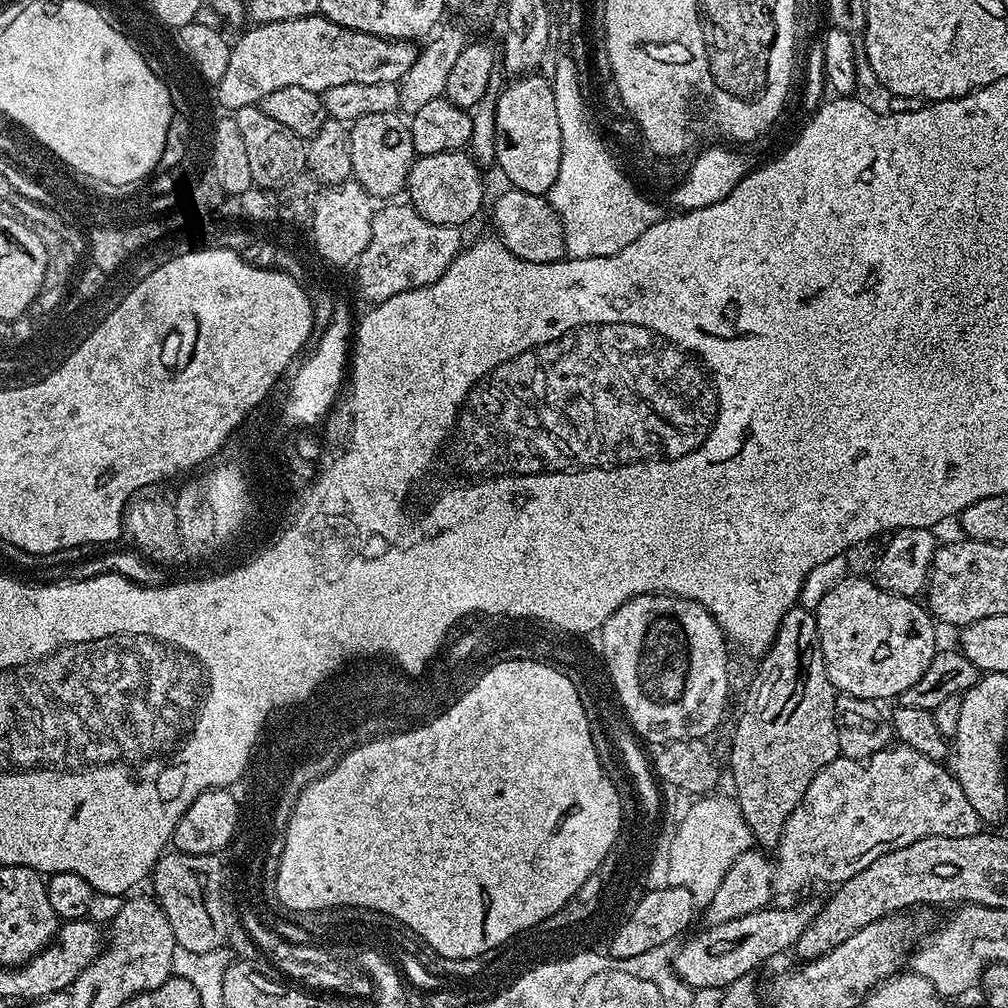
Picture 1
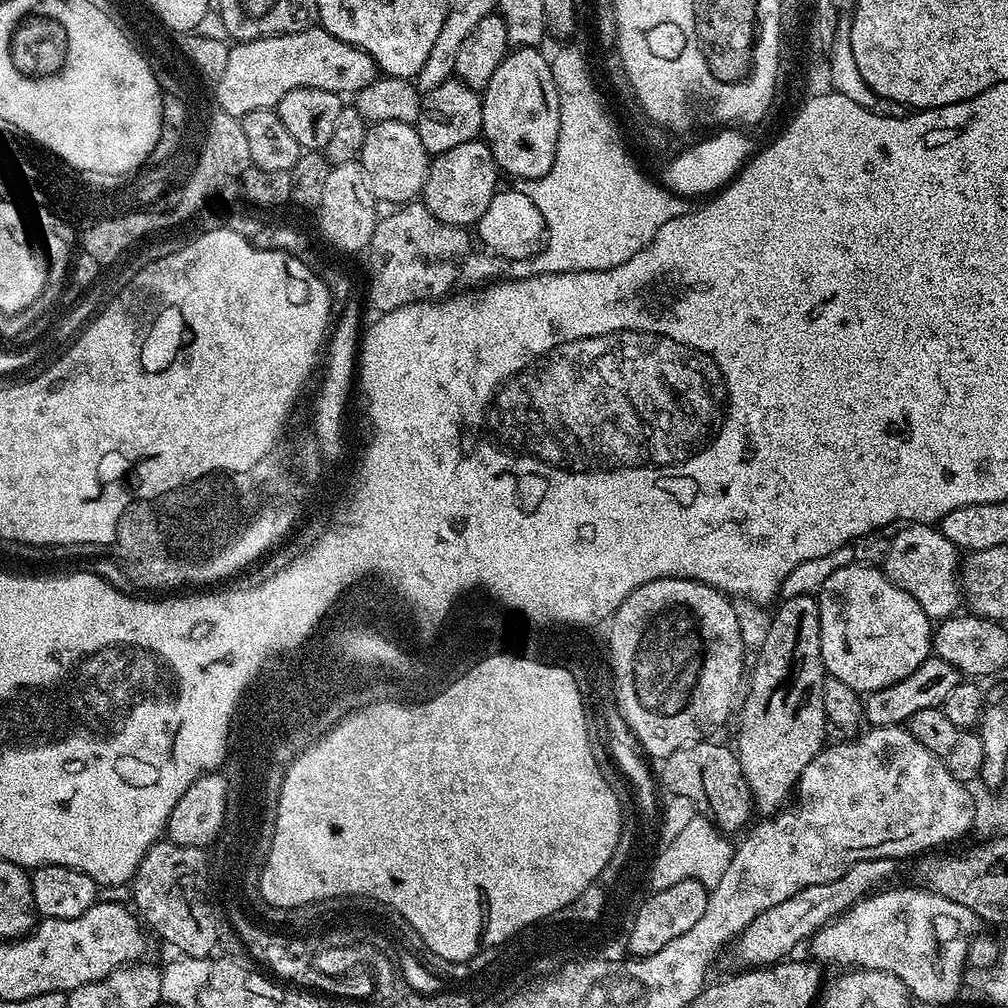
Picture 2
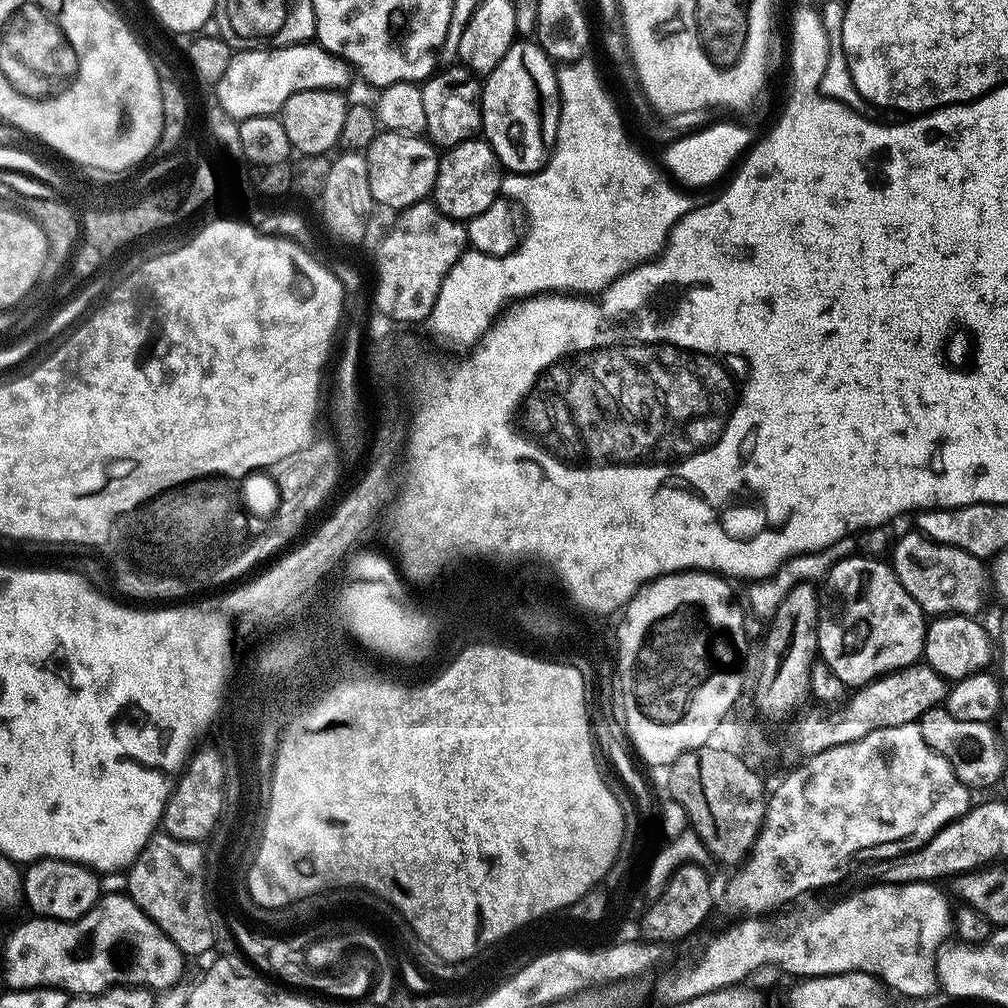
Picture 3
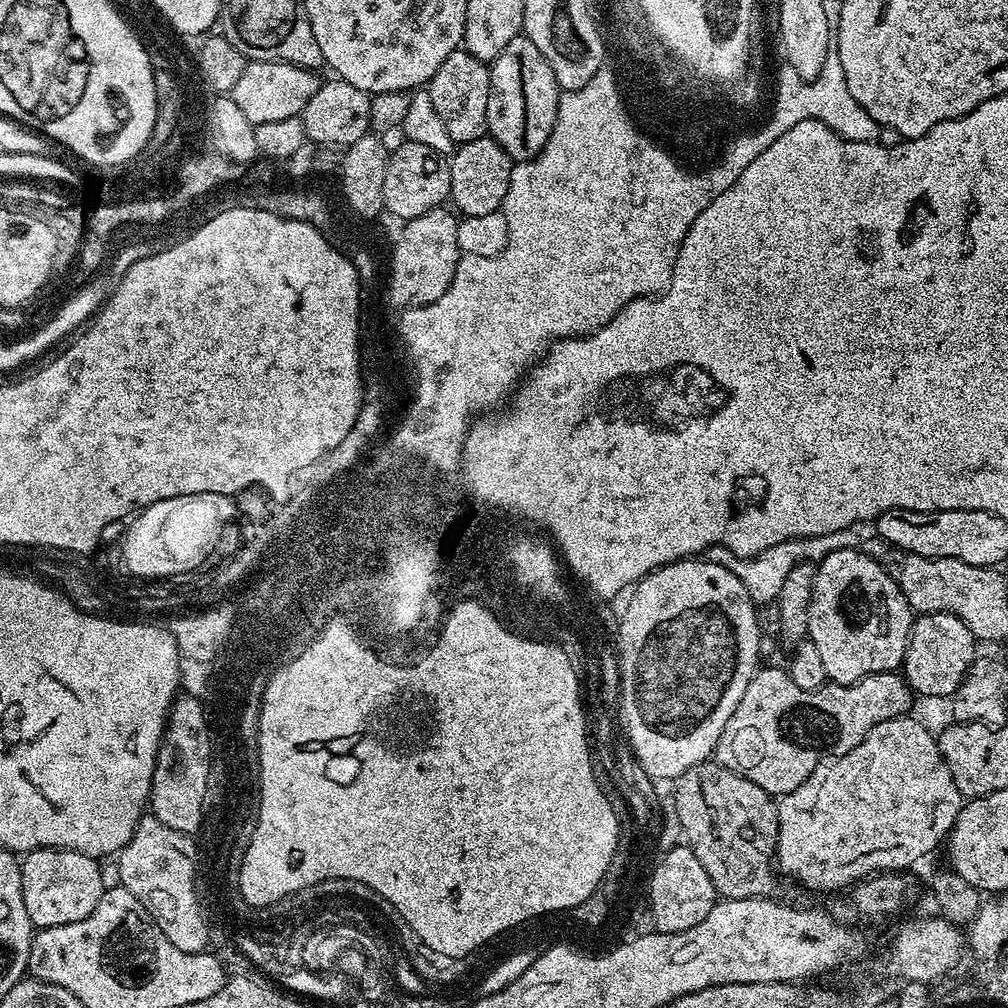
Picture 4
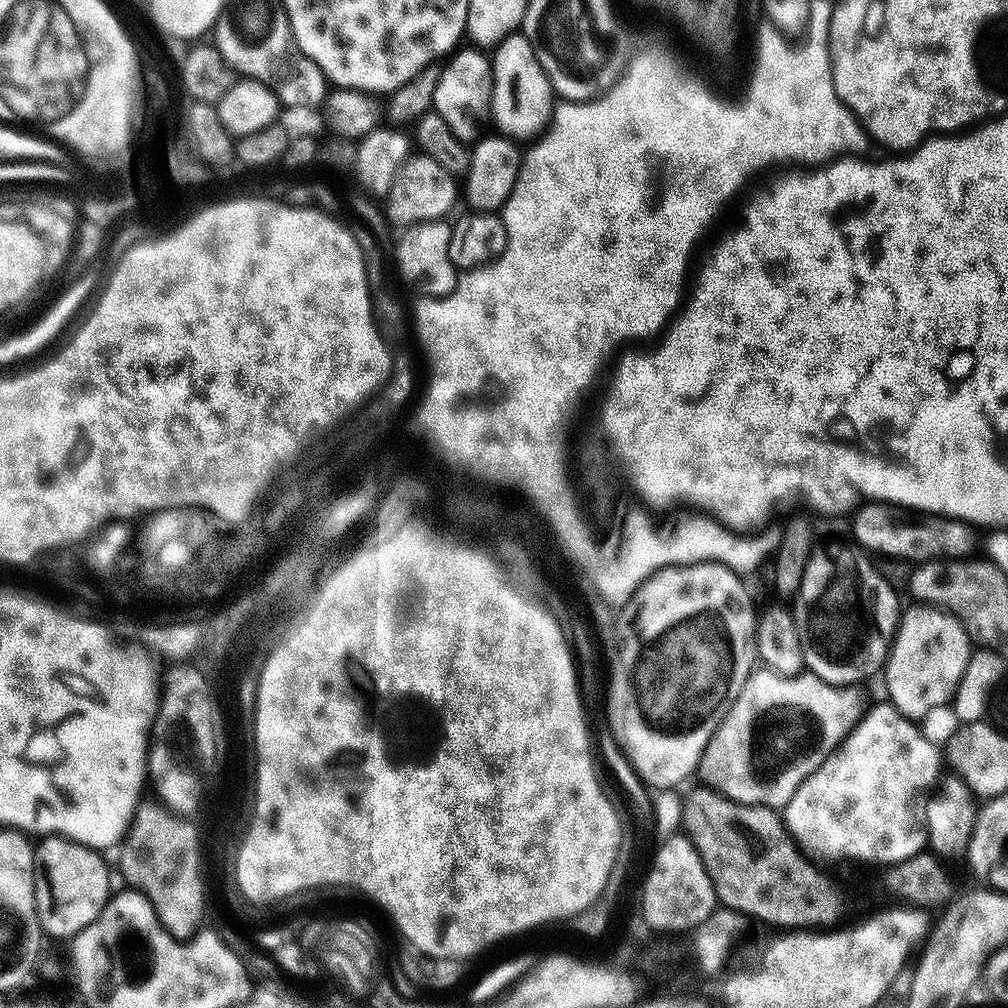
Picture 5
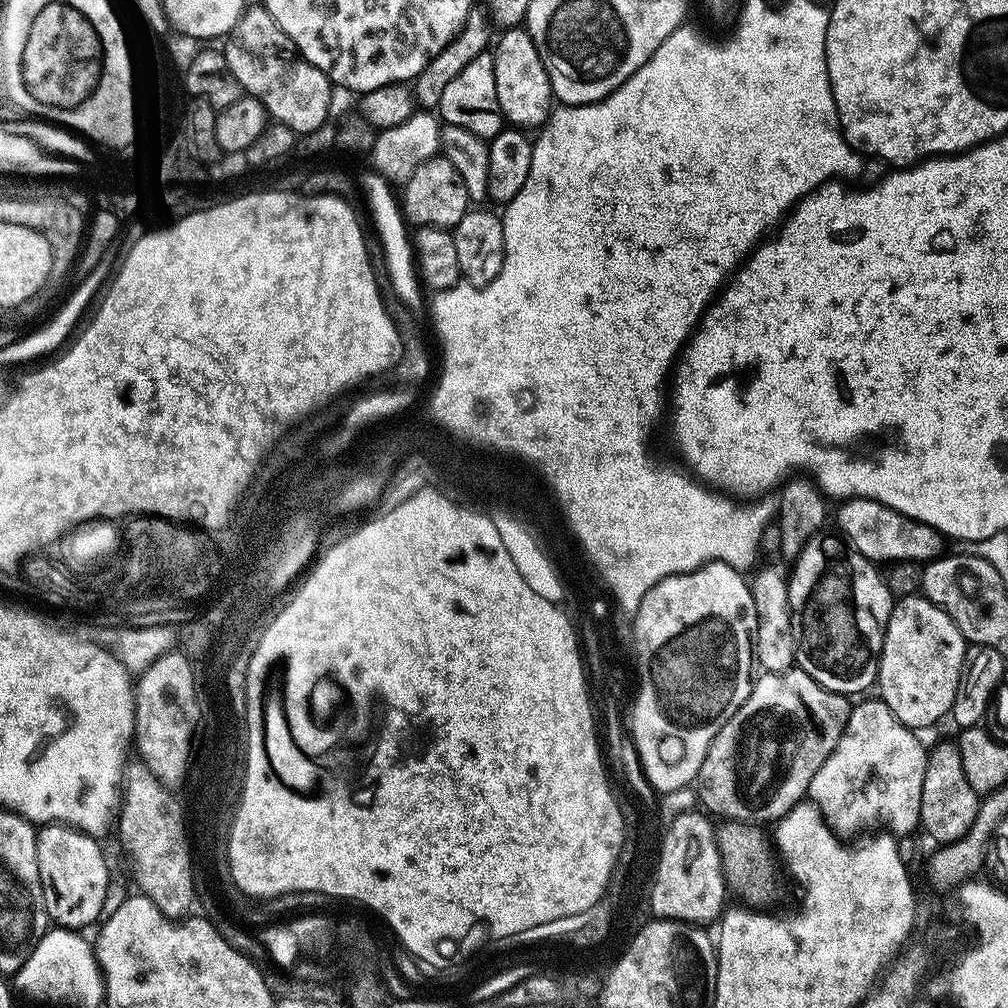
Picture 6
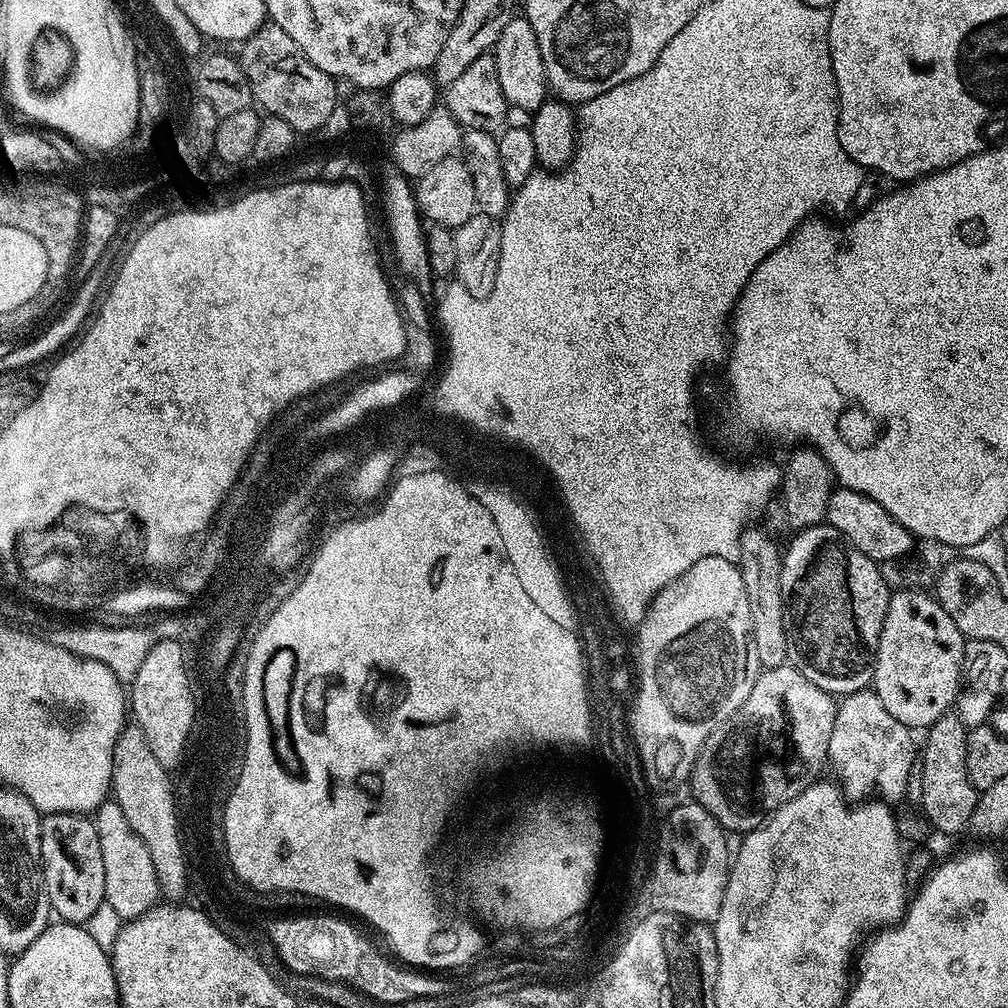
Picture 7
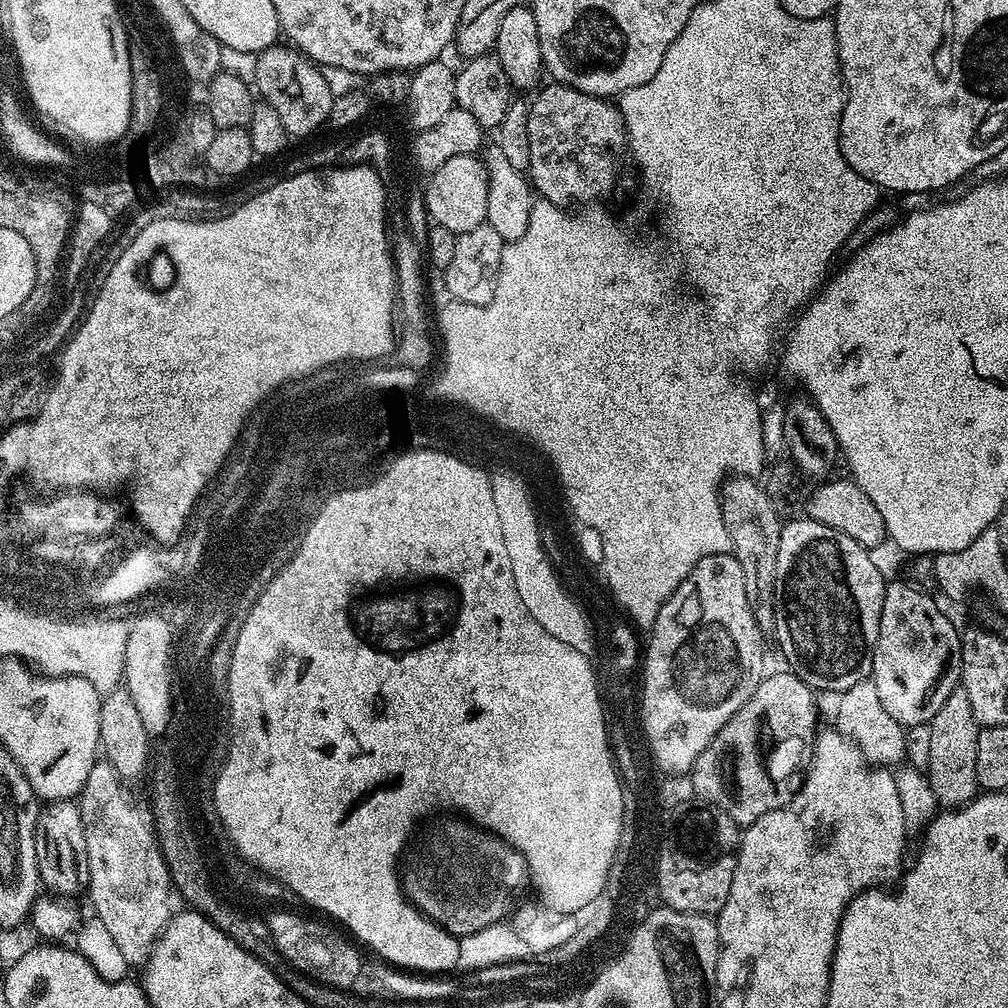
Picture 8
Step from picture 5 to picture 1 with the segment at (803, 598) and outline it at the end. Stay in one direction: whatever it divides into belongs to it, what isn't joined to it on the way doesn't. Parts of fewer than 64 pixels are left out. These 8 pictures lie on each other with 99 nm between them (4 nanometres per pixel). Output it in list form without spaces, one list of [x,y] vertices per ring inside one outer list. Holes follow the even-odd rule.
[[[849,575],[838,581],[814,611],[826,674],[837,693],[895,701],[926,674],[926,666],[936,657],[937,625],[932,613],[919,599],[882,590],[871,579]]]

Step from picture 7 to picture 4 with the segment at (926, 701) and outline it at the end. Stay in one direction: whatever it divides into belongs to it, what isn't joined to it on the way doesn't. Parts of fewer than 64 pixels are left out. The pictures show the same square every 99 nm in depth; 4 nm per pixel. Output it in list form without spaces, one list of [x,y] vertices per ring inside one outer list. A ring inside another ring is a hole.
[[[930,612],[915,617],[912,625],[912,633],[908,639],[908,649],[904,655],[902,675],[912,687],[916,696],[922,695],[946,695],[953,696],[962,682],[962,678],[968,673],[968,668],[973,660],[977,659],[978,641],[970,634],[970,630],[952,612]]]

